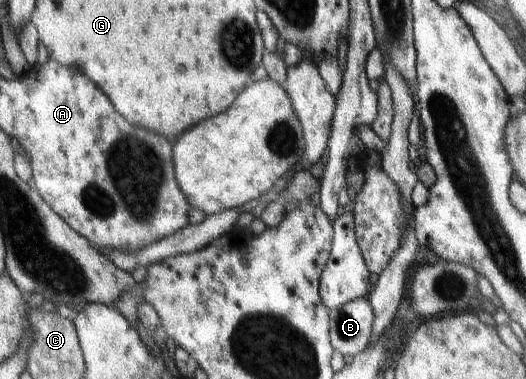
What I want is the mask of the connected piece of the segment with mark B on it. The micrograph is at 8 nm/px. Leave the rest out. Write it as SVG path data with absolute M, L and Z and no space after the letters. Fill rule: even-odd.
M367 297L357 298L330 309L329 332L334 350L342 356L360 354L371 340L374 310Z

